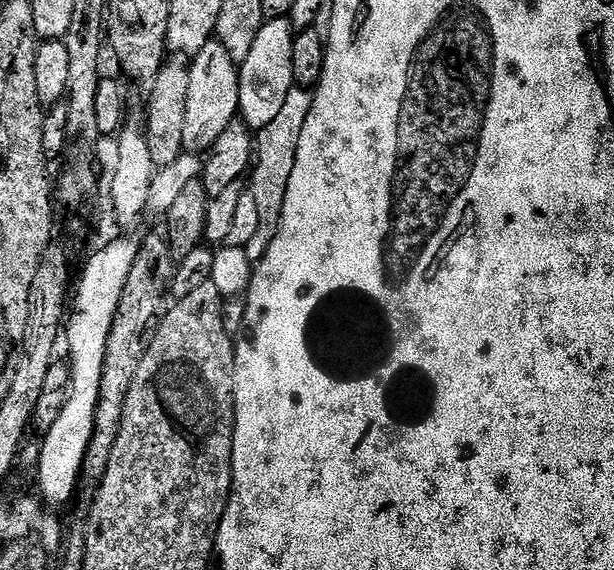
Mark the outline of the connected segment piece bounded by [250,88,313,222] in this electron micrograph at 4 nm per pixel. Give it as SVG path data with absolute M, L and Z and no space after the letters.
M293 88L288 91L282 110L274 117L270 126L259 129L254 136L254 163L250 168L252 189L250 195L258 218L262 222L275 221L278 215L277 204L286 194L290 182L290 170L296 157L297 139L301 137L302 126L312 109L313 93L309 89Z

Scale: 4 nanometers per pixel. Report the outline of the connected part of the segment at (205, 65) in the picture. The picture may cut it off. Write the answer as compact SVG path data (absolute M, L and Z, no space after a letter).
M209 42L188 64L185 117L182 118L180 147L188 154L204 154L213 142L234 122L238 112L237 88L240 77L237 67L228 58L219 42Z

